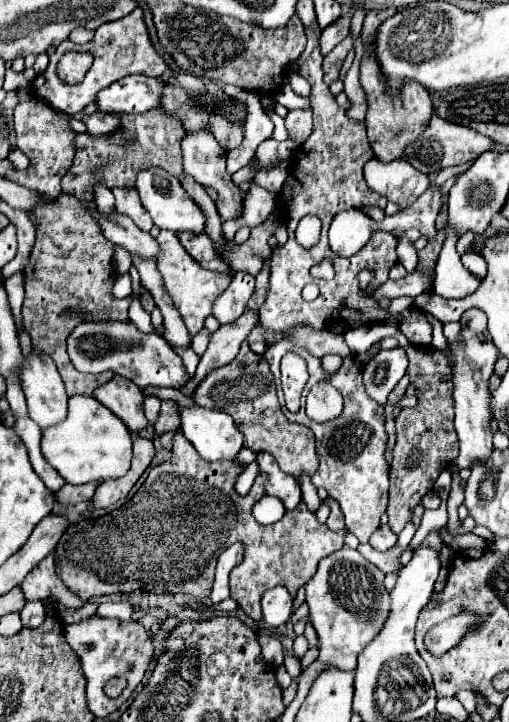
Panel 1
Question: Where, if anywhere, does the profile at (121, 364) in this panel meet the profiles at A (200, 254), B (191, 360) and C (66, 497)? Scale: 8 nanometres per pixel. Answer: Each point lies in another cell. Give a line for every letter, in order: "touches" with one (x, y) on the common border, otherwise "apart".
A: apart
B: touches (182, 363)
C: apart

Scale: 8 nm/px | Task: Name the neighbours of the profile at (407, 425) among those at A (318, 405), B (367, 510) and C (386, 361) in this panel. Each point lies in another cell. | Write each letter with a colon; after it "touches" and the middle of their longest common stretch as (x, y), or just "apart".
A: apart
B: touches (388, 489)
C: touches (407, 358)

